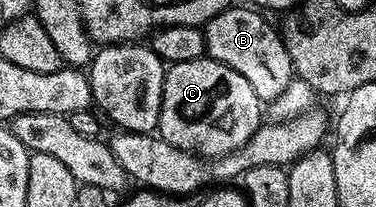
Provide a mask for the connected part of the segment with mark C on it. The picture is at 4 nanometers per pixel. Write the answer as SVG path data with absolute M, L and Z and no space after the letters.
M205 57L194 61L173 63L164 72L158 134L160 138L178 149L214 160L226 153L234 153L239 147L246 145L246 141L250 141L253 133L262 126L260 107L262 107L262 100L258 97L258 93L254 93L250 81L246 81L242 73L234 73L234 69L222 65L217 59Z

